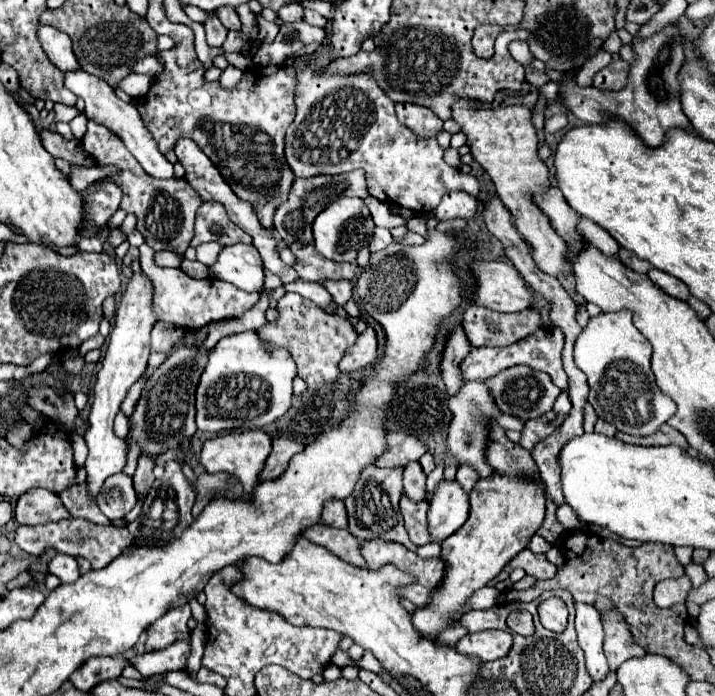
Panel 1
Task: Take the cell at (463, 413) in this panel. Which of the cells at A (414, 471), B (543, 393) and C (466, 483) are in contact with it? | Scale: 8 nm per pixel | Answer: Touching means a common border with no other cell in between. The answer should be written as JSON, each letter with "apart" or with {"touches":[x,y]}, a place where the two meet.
{"A":"apart","B":{"touches":[494,397]},"C":{"touches":[470,469]}}

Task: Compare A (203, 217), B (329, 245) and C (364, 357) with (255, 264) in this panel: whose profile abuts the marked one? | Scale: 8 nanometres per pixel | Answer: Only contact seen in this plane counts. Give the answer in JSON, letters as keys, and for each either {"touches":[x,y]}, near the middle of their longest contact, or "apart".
{"A":{"touches":[237,243]},"B":"apart","C":"apart"}

